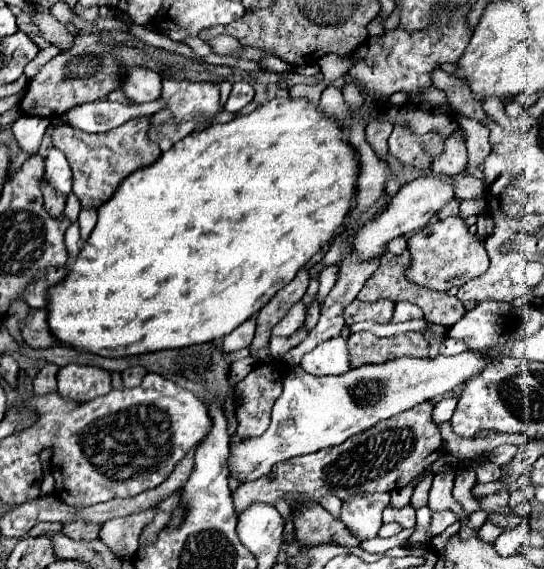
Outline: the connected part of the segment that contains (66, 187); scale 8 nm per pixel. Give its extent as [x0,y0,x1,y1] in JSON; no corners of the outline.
[45,148,73,196]

